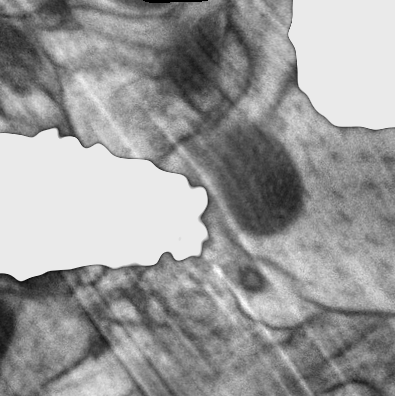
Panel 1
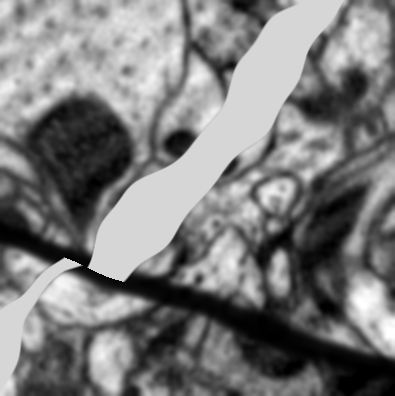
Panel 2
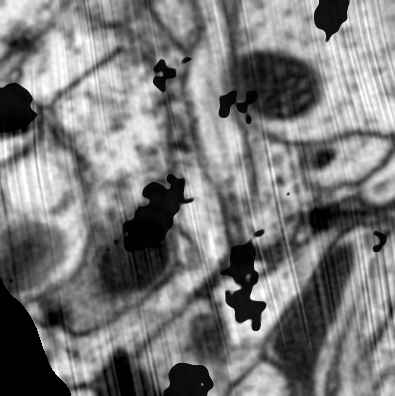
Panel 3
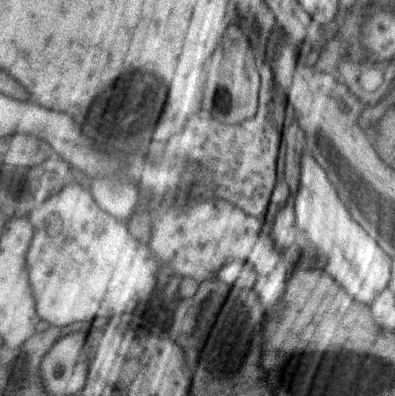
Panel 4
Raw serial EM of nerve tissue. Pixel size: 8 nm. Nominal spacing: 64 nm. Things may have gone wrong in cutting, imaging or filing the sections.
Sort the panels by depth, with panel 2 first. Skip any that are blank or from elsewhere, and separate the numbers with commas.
2, 1, 4, 3

